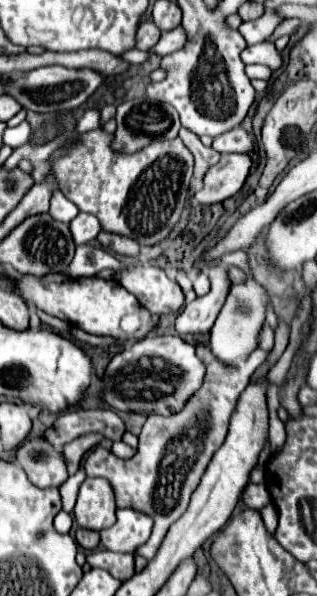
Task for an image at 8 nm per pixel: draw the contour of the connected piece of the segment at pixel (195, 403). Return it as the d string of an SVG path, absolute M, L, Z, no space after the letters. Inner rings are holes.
M197 344L197 356L203 360L207 372L203 378L201 388L187 400L187 404L181 408L181 412L163 418L159 414L147 416L147 422L143 424L143 430L139 434L139 452L129 458L117 458L111 450L97 446L89 452L85 460L85 474L89 478L105 478L115 494L117 508L133 508L139 512L149 514L155 524L151 538L137 550L137 554L151 560L161 546L161 540L165 538L165 532L169 526L183 516L183 512L189 506L189 498L193 490L197 488L209 460L213 458L215 450L221 448L225 436L227 436L227 424L233 414L233 408L237 406L239 394L249 384L253 372L263 364L267 358L267 352L261 348L255 348L243 364L227 366L221 360L213 356L209 346ZM175 438L177 438L177 456L175 456Z

